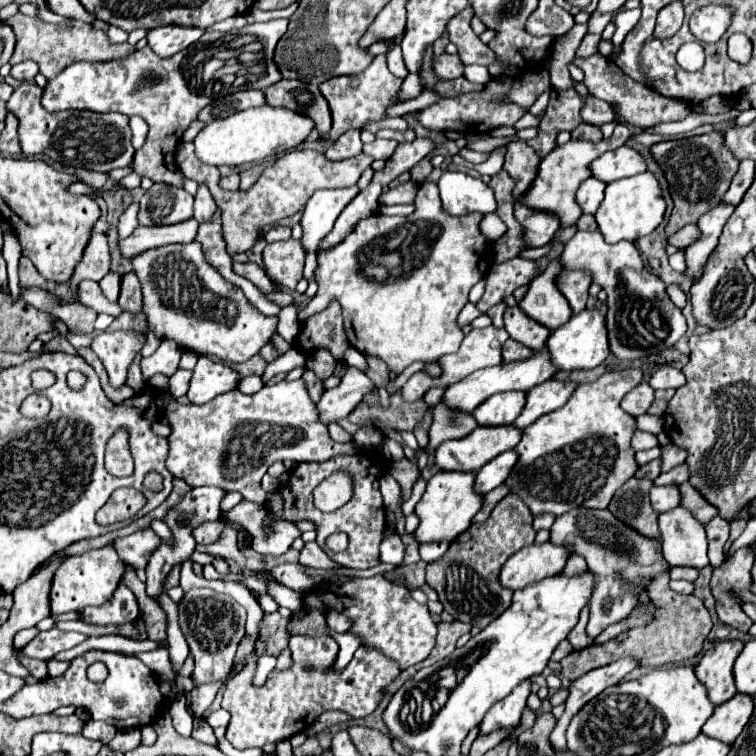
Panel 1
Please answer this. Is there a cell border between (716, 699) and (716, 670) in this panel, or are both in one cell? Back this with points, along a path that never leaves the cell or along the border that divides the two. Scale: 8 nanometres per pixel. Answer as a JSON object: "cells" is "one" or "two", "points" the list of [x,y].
{"cells":"one","points":[[719,687]]}

